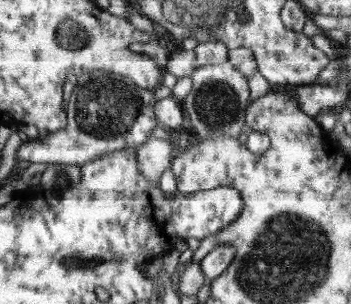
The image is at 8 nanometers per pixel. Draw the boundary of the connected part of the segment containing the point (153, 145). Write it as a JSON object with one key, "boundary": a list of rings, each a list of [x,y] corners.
{"boundary":[[[154,137],[138,147],[138,164],[149,181],[158,183],[164,171],[172,168],[175,147],[166,138]]]}

